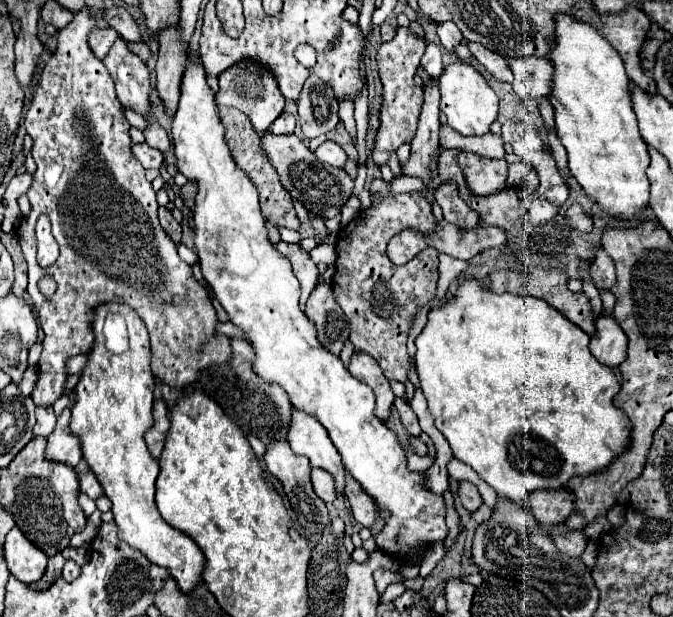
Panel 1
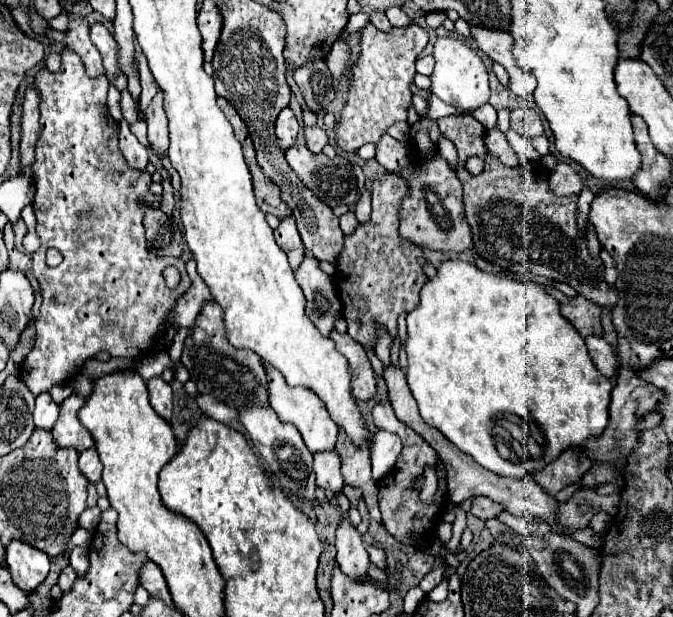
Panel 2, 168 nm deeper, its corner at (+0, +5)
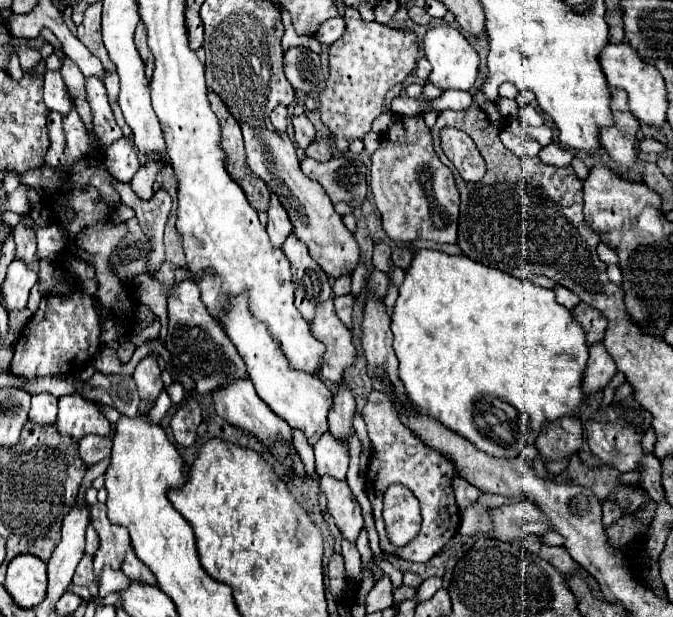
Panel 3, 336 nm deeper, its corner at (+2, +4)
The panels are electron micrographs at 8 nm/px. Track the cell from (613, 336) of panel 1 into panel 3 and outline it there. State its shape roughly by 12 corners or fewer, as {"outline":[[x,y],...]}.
{"outline":[[602,344],[590,346],[582,378],[586,396],[604,390],[616,364]]}

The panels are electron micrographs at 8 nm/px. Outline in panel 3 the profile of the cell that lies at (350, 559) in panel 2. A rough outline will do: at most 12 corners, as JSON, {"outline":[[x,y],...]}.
{"outline":[[320,476],[328,510],[346,540],[356,542],[362,510],[346,480]]}

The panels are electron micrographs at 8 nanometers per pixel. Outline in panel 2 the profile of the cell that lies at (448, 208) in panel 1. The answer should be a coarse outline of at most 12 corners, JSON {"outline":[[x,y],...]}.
{"outline":[[442,137],[438,153],[456,169],[456,147]]}

